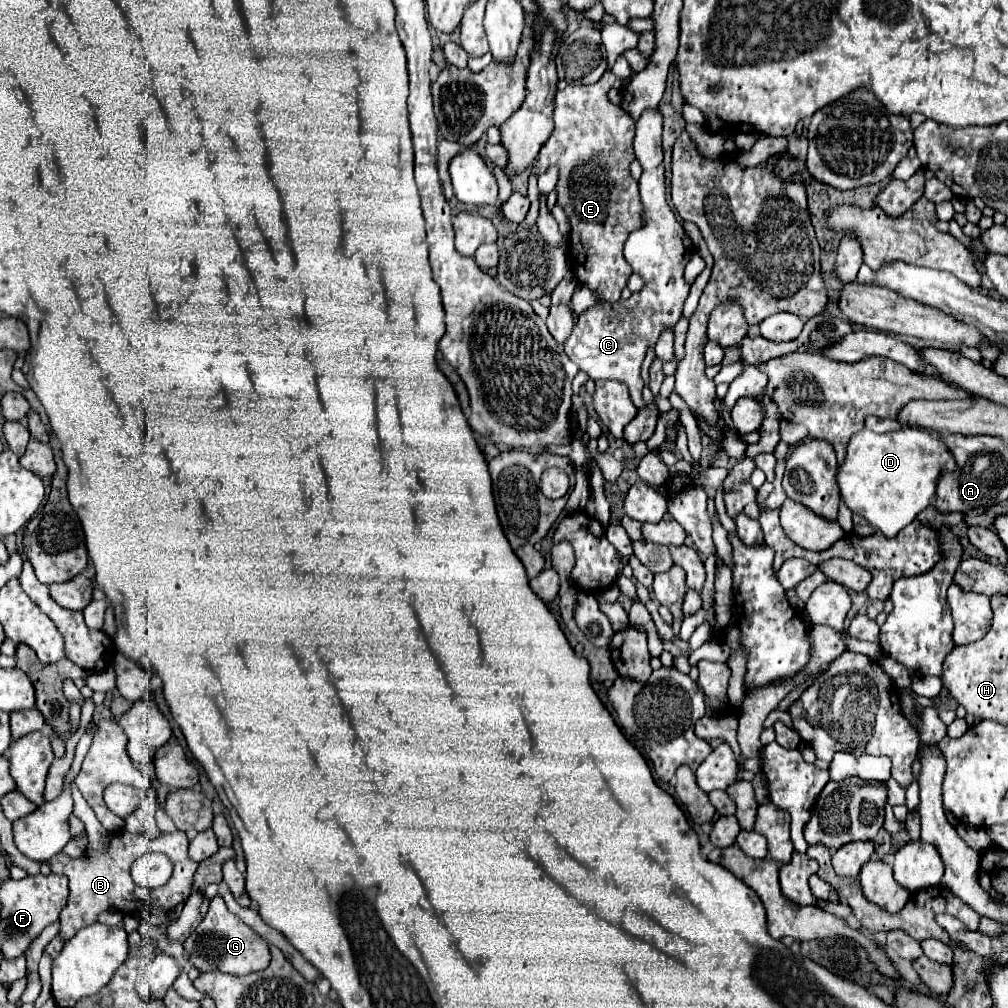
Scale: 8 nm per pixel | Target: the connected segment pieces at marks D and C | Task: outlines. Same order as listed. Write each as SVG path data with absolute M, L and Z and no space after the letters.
M902 428L888 434L860 430L848 440L846 458L836 472L836 482L850 512L866 518L884 536L894 538L932 502L942 468L954 468L954 460L950 460L938 436L926 430Z
M648 108L640 114L638 122L636 122L636 136L634 136L634 152L636 152L636 160L642 164L644 172L640 178L640 196L642 196L642 204L644 204L644 228L634 230L626 244L624 244L624 258L626 262L632 266L634 274L642 276L646 286L638 292L632 294L628 300L620 300L620 302L604 302L600 306L594 306L586 312L582 312L578 316L578 322L572 330L572 334L568 336L564 350L570 356L570 360L582 370L586 372L592 380L620 380L630 388L630 396L632 402L638 408L646 408L646 402L642 400L642 378L640 378L640 366L642 360L646 356L646 350L650 346L656 344L658 336L662 334L664 328L674 328L674 324L680 320L682 316L682 306L684 300L688 298L690 286L684 282L684 266L688 264L690 256L692 256L692 242L686 236L686 232L682 230L682 226L676 222L674 212L670 210L670 206L666 204L666 196L664 196L664 164L662 164L662 122L664 116L658 108Z

